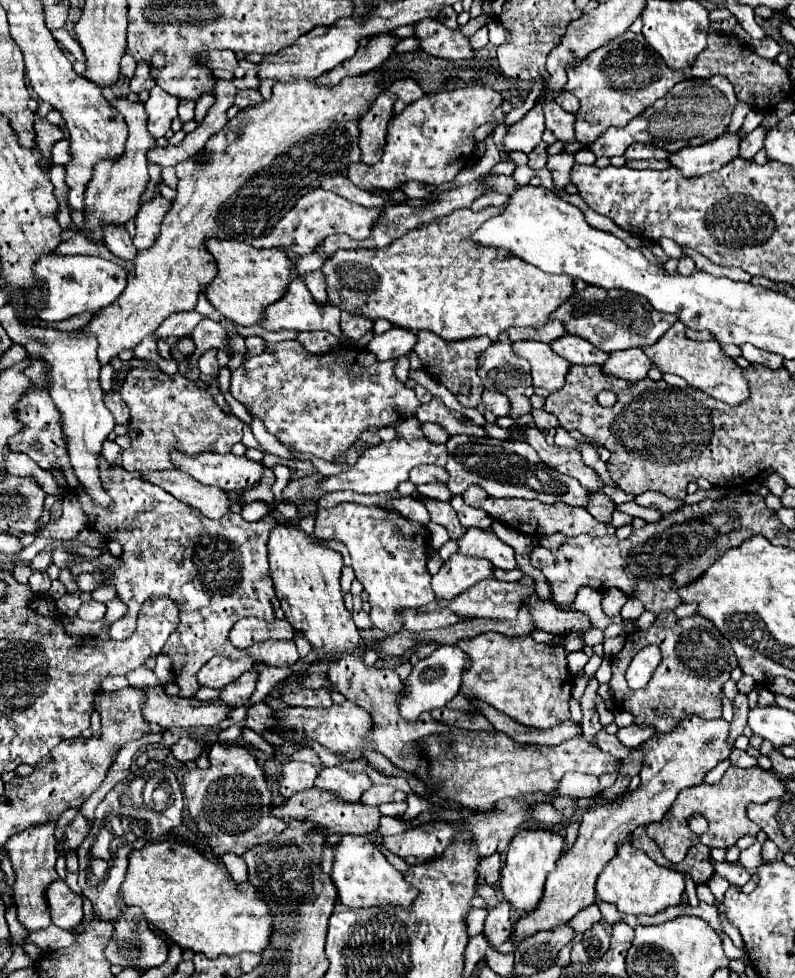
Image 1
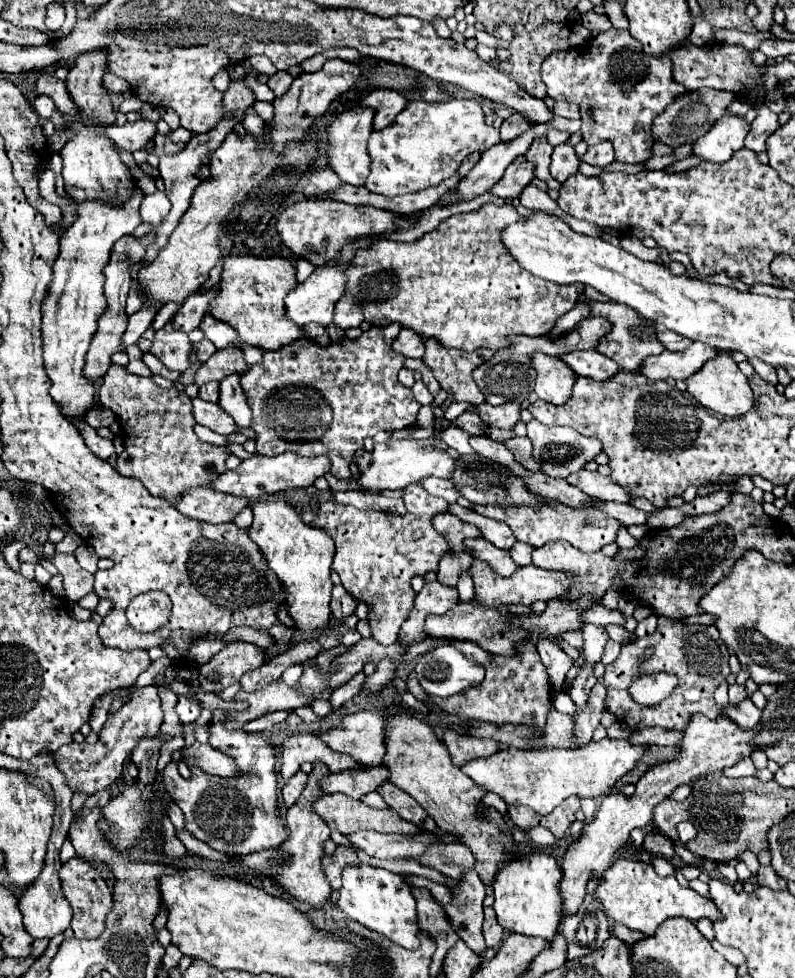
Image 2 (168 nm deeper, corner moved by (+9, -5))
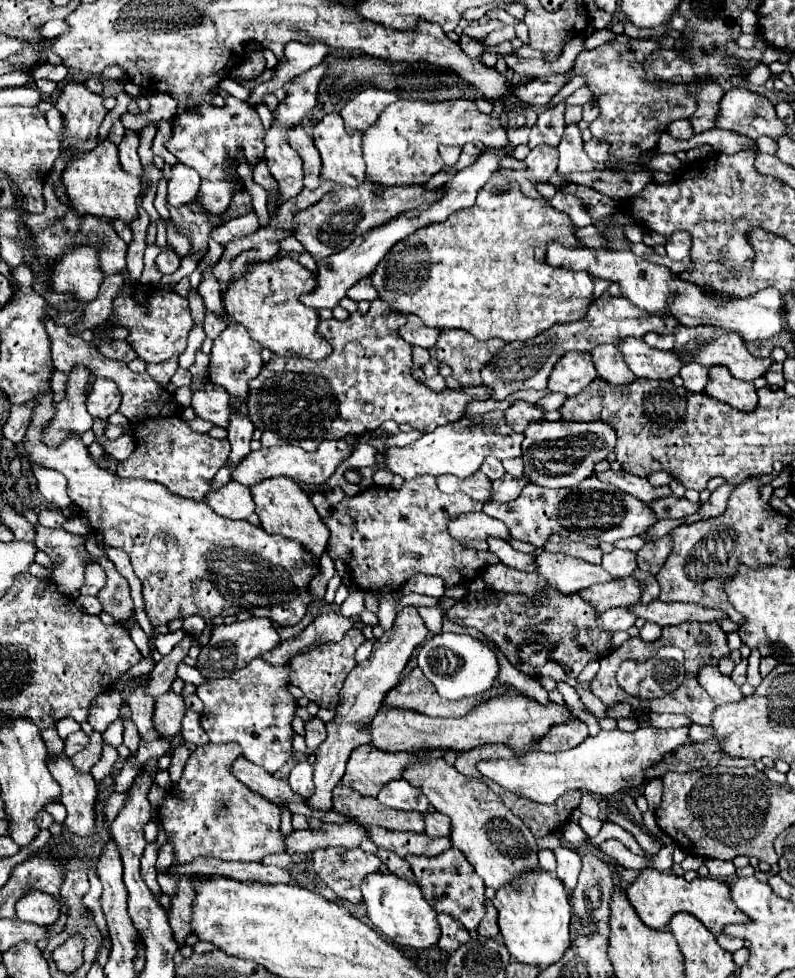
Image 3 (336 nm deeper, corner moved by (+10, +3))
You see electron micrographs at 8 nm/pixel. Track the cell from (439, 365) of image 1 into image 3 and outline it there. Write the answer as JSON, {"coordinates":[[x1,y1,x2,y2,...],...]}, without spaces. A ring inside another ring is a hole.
{"coordinates":[[443,330,437,344,429,350,431,352,431,358,447,364,453,368,453,378,459,382,459,384,481,384,481,368,485,364,489,364,489,360,497,354,497,350,501,350,505,346,505,342,501,338,491,338,491,340,477,340,475,336,471,336,469,332,465,330]]}

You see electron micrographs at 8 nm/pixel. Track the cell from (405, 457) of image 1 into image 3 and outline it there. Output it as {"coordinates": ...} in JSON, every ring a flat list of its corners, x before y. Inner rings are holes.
{"coordinates":[[493,410,479,416,465,416,453,424,435,428,435,432,425,434,423,438,405,448,387,448,385,458,387,468,405,480,419,474,429,476,453,474,457,478,467,478,481,470,481,464,487,456,495,456,497,460,521,456,521,442,523,434,517,434,513,432,513,428,509,428,501,410]]}

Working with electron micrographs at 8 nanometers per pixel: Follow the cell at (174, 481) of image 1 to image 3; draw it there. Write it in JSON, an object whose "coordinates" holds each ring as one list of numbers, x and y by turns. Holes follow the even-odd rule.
{"coordinates":[[229,482,217,492,209,492,205,502,219,514,233,520,245,520,255,512,255,504,247,486,239,482]]}

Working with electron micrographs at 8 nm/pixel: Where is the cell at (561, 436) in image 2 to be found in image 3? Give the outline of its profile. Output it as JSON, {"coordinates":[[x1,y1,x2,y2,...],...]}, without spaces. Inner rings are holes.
{"coordinates":[[539,422,531,424,525,432,523,440,523,476,513,478,505,474,501,480,493,482,493,500,497,502,513,502,525,484,537,484,545,488,573,488,585,478,593,476,593,468,597,462,605,460,615,448,615,432,609,424,595,422]]}

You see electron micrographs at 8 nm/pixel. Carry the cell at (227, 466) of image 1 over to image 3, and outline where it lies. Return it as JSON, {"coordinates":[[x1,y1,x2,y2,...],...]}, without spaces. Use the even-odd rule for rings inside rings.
{"coordinates":[[325,440,319,444,315,452,307,452,303,448,297,448,293,444,277,446,277,448,261,448,257,452,251,452,233,472,233,480,241,482,245,486,253,486,265,478,273,476,287,476,293,478,295,482,303,484,325,484,337,470,337,466,347,460,353,452,353,446,347,444,345,440]]}

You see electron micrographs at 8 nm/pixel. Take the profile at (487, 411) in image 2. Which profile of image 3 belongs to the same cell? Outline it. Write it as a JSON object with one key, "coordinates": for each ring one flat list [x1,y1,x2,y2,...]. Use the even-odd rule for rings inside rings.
{"coordinates":[[515,402,509,410,505,410,507,424,509,424,515,432,523,432,529,424,545,420,543,414,545,414,545,412,543,412,539,406,533,406,533,404,527,404,527,402]]}

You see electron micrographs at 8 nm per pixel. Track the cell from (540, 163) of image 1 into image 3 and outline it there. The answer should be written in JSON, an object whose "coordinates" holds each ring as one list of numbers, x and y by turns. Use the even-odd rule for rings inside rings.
{"coordinates":[[565,102,547,108,545,112,539,114,537,124,531,128,531,138,529,138,529,148,535,148,539,144,549,144,557,146,561,142,563,130,565,130]]}

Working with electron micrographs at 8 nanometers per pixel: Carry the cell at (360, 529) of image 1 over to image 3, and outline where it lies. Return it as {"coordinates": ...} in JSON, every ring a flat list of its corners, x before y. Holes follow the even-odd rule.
{"coordinates":[[417,476,405,480,399,490,391,486,373,486,357,496,345,496,331,508,331,514,323,522,331,532,329,554,331,558,345,560,353,584,369,594,391,594,419,572,441,576,447,588,453,588,471,582,481,570,497,564,499,560,491,552,465,548,447,532,447,524,453,516,481,510,483,502,463,492,443,494,433,476]]}

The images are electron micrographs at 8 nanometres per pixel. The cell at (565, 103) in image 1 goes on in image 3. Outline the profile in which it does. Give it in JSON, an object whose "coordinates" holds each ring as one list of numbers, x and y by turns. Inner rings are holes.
{"coordinates":[[579,88,577,92,573,92,567,100,565,100,565,104,567,106,575,106,575,104,587,104,587,102,591,102,593,100,593,94,589,92,589,88]]}

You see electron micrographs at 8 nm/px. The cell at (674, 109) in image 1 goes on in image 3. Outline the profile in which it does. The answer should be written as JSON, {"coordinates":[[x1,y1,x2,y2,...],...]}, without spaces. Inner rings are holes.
{"coordinates":[[589,140,585,142,585,152,591,160,595,162,605,162,609,158,609,144,605,144,603,140]]}

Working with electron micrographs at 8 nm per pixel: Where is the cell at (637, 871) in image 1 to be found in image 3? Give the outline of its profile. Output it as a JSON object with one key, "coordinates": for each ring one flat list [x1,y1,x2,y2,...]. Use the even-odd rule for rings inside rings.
{"coordinates":[[645,868,637,882,627,886,627,898,637,910,639,918,655,930,665,930,669,920,677,912,689,912,695,918,699,918,713,934,725,934,725,926,729,924,743,924,749,920,741,910,729,900,729,884,715,878,695,878,693,882,687,882,683,876,665,874,655,868]]}

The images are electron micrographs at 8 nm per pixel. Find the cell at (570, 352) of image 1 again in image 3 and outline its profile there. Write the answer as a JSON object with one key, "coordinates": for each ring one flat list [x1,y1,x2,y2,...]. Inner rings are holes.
{"coordinates":[[601,344,601,346,593,348,591,356,593,356,593,364,595,364,599,376,605,382,625,386,625,384,631,384,633,380,637,380,637,376,633,376,633,372,625,364,623,354,621,354,621,350,617,346]]}

